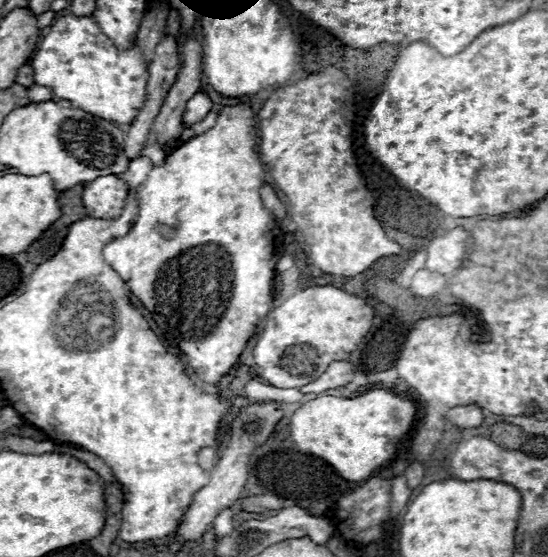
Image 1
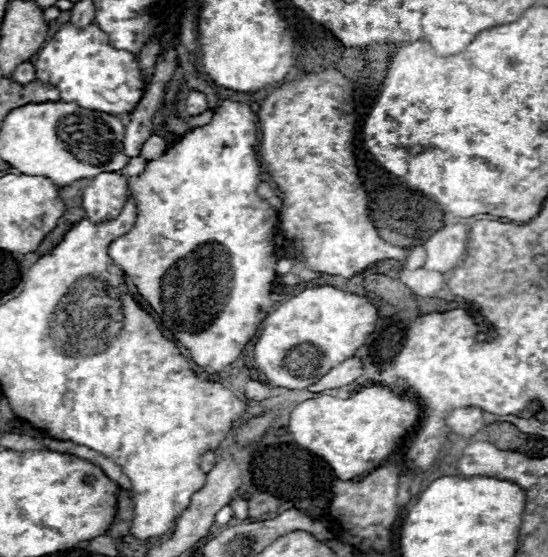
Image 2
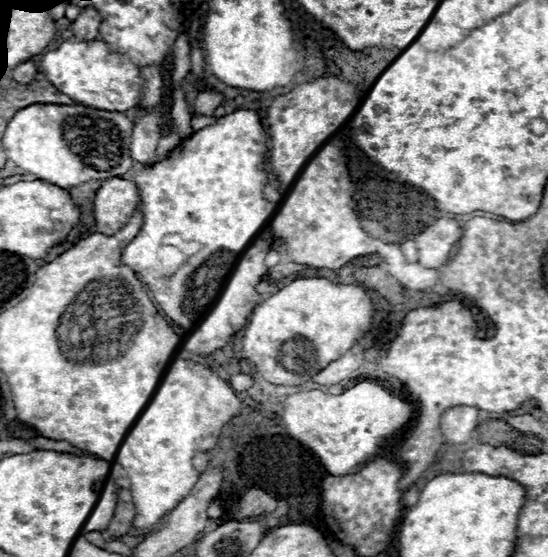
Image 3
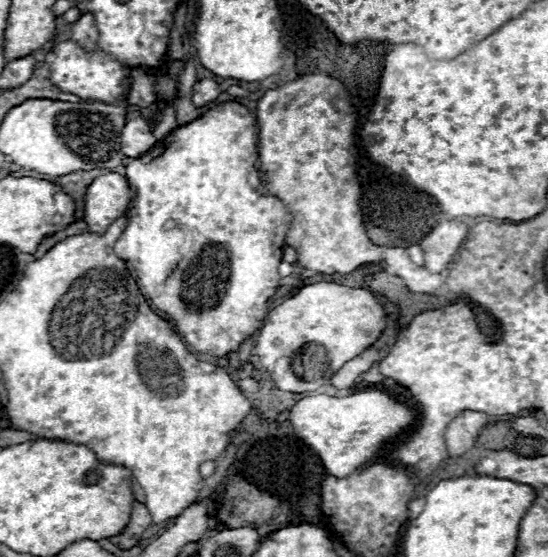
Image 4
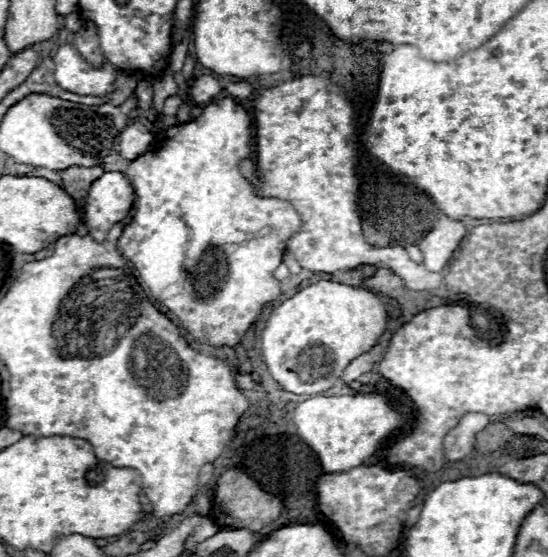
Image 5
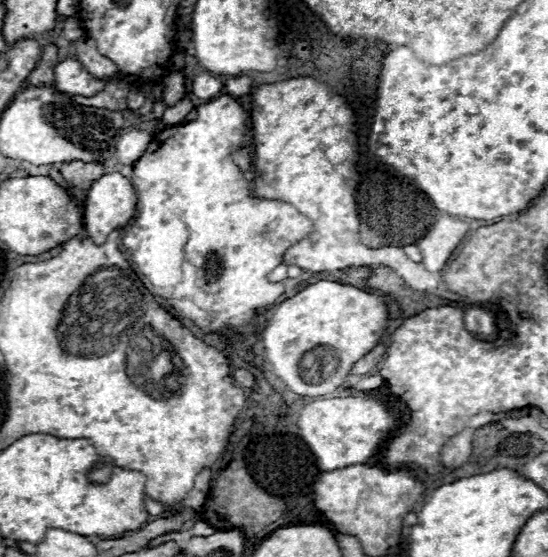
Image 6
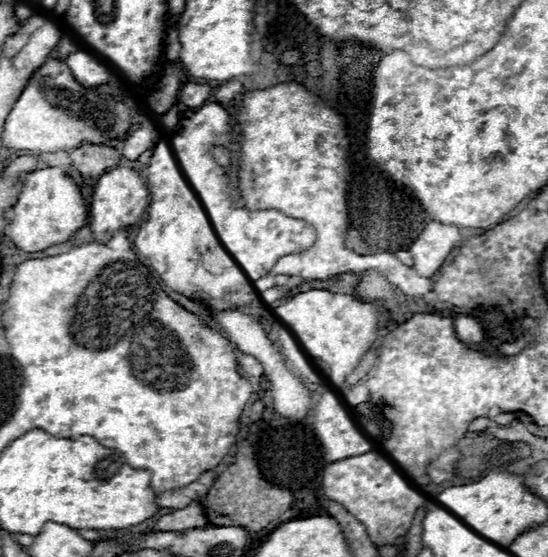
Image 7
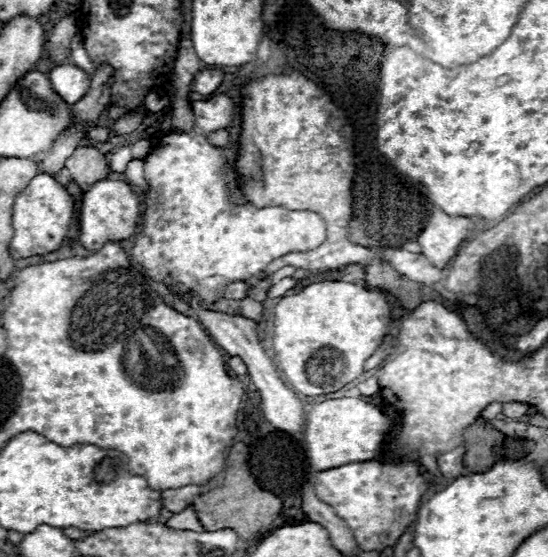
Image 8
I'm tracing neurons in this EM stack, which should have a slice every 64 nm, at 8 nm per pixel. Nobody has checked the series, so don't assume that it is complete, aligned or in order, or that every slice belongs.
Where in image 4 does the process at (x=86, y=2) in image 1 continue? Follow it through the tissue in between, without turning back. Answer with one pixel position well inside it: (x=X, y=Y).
(x=85, y=32)

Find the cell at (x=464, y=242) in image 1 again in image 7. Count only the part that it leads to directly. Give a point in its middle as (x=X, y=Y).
(x=437, y=240)

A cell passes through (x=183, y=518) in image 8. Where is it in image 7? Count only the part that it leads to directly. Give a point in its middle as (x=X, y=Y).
(x=193, y=515)

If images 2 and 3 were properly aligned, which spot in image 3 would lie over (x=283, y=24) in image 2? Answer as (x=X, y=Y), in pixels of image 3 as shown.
(x=290, y=28)

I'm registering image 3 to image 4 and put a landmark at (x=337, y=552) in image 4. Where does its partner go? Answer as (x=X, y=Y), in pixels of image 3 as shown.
(x=334, y=550)

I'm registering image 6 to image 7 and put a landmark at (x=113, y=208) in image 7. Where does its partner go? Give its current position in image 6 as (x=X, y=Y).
(x=104, y=215)

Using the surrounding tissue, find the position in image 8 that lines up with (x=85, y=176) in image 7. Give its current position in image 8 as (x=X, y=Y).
(x=76, y=184)

